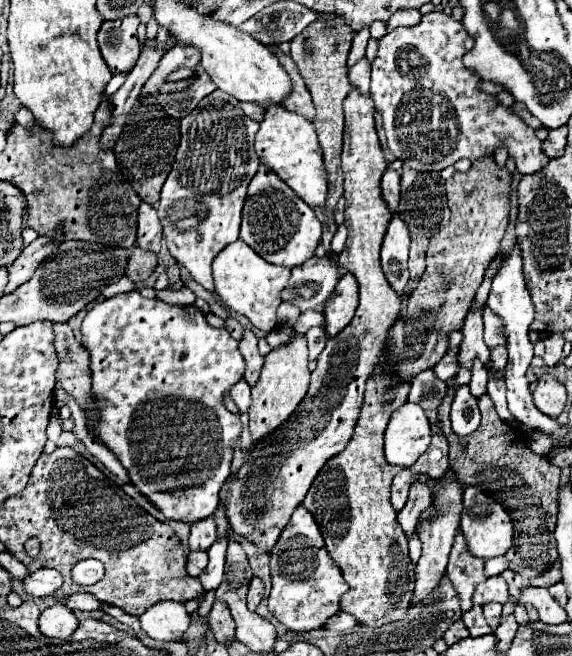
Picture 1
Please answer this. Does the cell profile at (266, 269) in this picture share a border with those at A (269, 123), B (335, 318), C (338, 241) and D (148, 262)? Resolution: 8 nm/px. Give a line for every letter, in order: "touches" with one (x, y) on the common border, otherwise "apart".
A: apart
B: apart
C: apart
D: apart

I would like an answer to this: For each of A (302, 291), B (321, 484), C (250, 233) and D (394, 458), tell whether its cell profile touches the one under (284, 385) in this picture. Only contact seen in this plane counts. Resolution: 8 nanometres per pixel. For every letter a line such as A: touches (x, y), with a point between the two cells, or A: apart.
A: apart
B: apart
C: apart
D: apart

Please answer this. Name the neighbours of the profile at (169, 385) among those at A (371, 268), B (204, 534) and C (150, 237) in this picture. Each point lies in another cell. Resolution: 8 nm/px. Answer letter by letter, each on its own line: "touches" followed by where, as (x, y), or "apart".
A: touches (221, 488)
B: touches (202, 518)
C: apart

